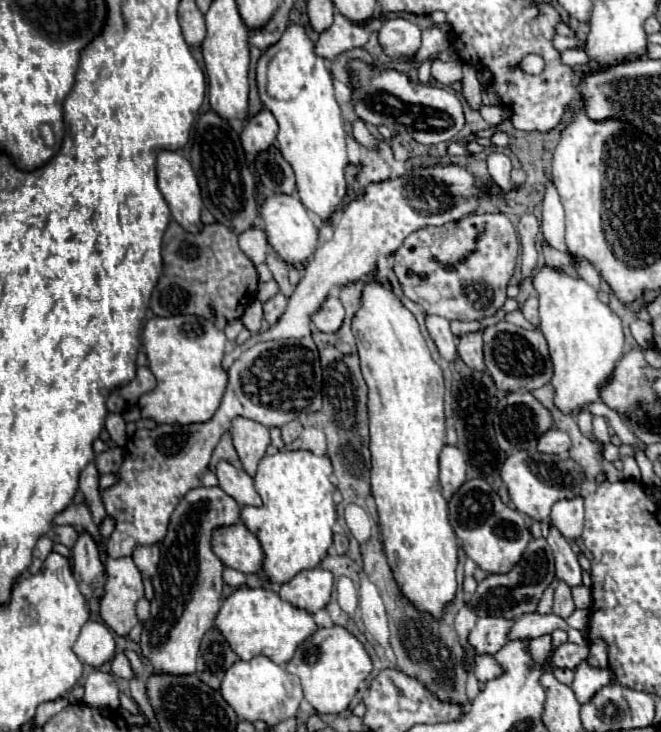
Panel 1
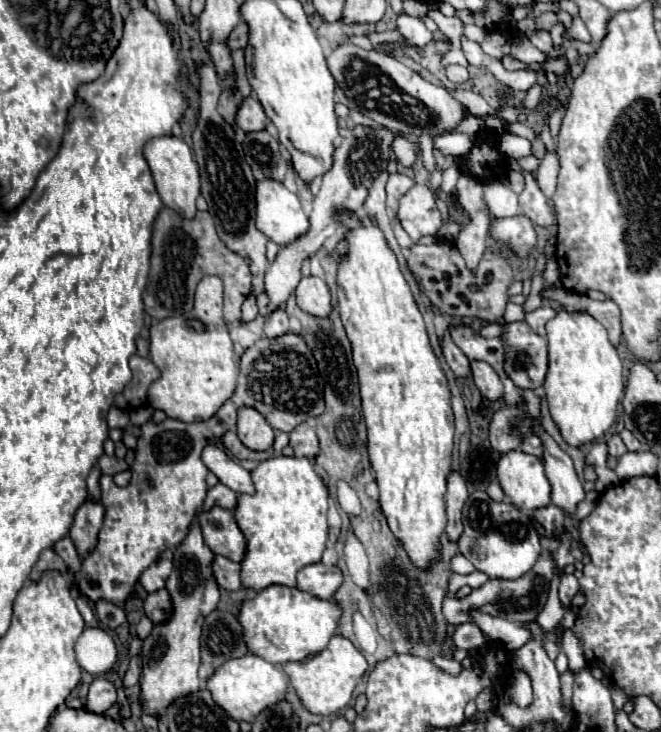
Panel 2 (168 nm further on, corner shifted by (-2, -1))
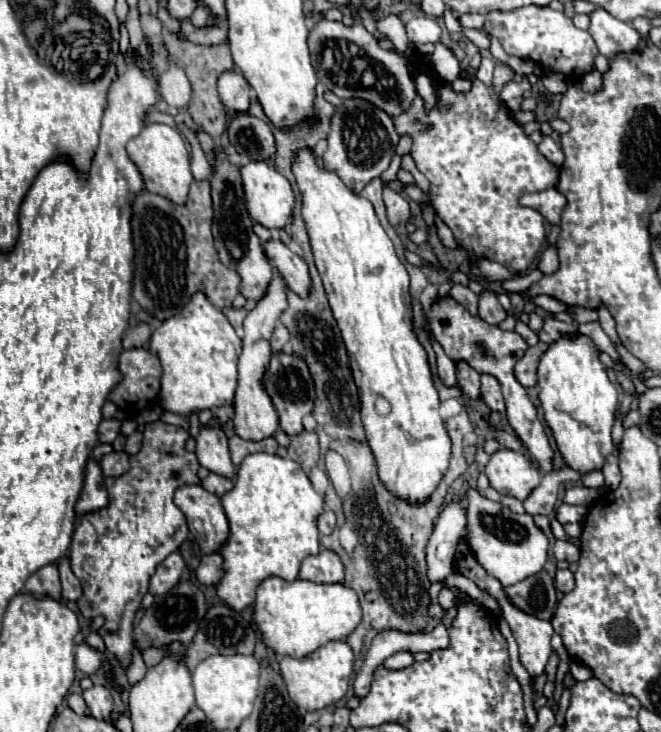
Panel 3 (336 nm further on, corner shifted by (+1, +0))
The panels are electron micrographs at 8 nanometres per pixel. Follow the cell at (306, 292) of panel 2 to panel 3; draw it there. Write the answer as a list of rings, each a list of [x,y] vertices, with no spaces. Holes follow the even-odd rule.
[[[278,240],[266,242],[264,248],[268,256],[272,256],[272,264],[284,276],[288,288],[300,298],[308,298],[312,290],[312,278],[308,272],[308,264]]]

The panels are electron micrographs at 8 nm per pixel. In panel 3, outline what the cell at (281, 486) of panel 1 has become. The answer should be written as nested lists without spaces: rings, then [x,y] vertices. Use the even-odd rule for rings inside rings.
[[[250,454],[238,468],[234,488],[222,496],[230,522],[230,538],[220,548],[224,576],[218,596],[234,610],[252,606],[256,588],[264,578],[278,576],[288,582],[298,578],[304,558],[320,552],[318,516],[324,510],[324,496],[318,494],[298,462],[276,454]]]

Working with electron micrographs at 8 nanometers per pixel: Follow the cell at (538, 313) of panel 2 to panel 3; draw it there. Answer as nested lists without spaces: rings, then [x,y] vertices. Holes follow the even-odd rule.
[[[548,314],[548,316],[544,316],[544,324],[542,324],[540,332],[538,332],[538,338],[542,342],[550,344],[550,342],[554,342],[554,338],[558,338],[558,330],[576,330],[576,324],[574,322],[572,324],[560,322],[560,320],[556,320],[554,316]]]

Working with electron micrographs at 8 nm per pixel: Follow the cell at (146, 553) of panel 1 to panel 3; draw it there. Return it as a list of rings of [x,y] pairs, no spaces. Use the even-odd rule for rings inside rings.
[[[170,554],[164,562],[160,562],[156,566],[156,572],[154,576],[150,578],[150,592],[152,594],[166,594],[180,578],[182,570],[184,570],[186,562],[180,554]]]

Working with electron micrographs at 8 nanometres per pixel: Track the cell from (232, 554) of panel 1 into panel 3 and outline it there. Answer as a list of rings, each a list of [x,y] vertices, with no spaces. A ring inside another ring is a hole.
[[[182,486],[176,490],[174,502],[184,512],[186,520],[188,520],[188,528],[194,534],[194,538],[204,554],[218,552],[226,544],[226,540],[230,536],[230,528],[228,528],[228,520],[226,520],[226,514],[224,514],[224,508],[222,508],[218,496],[206,492],[202,486]]]

